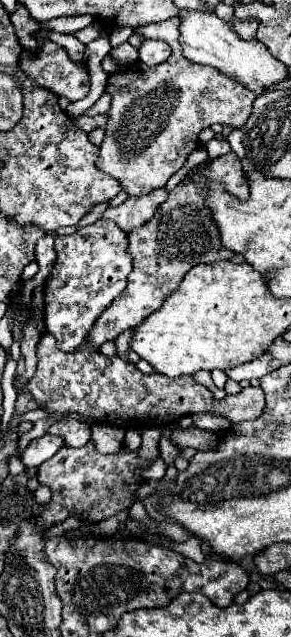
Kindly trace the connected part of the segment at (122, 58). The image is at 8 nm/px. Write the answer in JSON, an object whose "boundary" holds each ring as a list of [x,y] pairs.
{"boundary":[[[129,42],[127,44],[123,44],[121,48],[117,46],[117,48],[113,48],[111,52],[109,52],[113,58],[117,58],[118,67],[127,67],[132,66],[138,60],[138,50],[133,48]]]}

